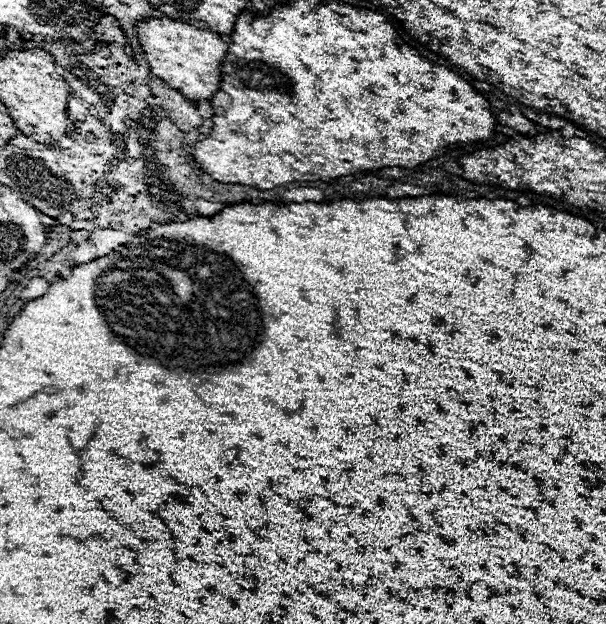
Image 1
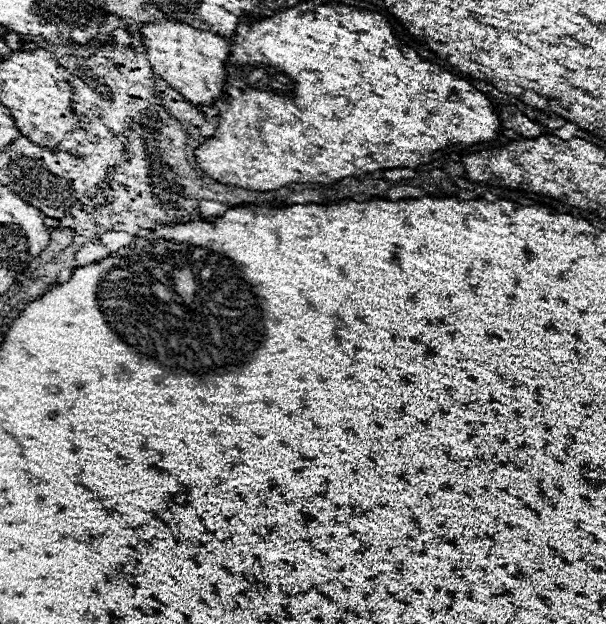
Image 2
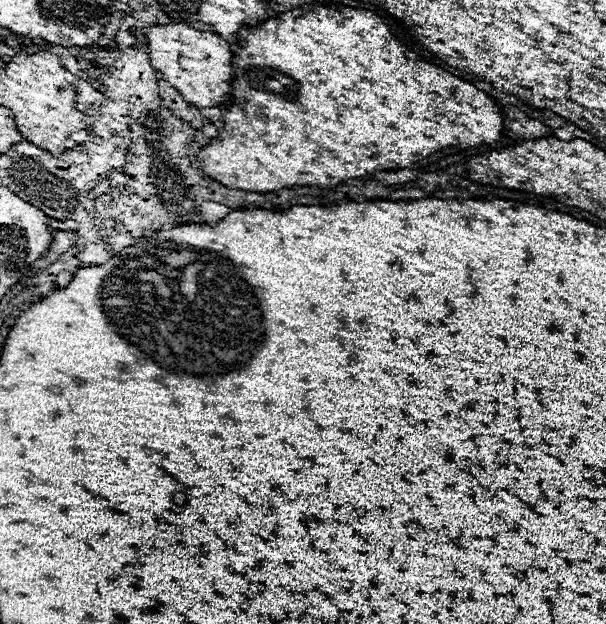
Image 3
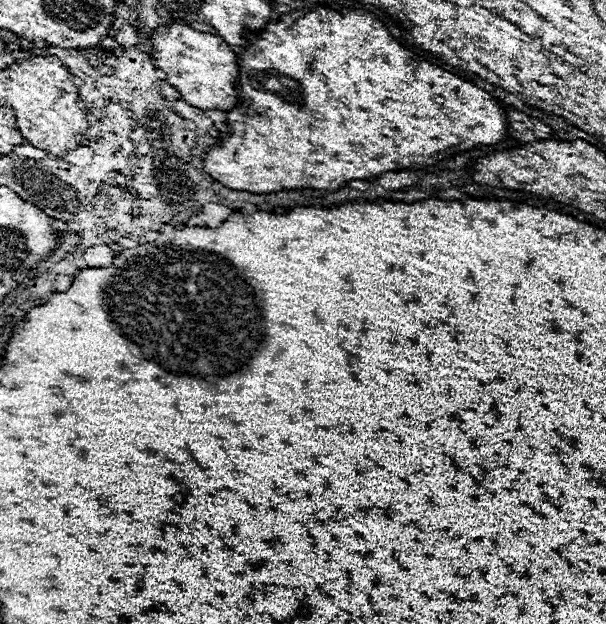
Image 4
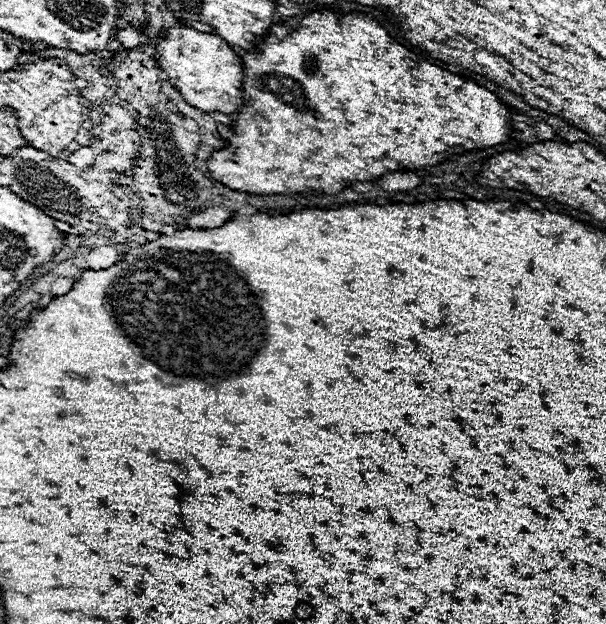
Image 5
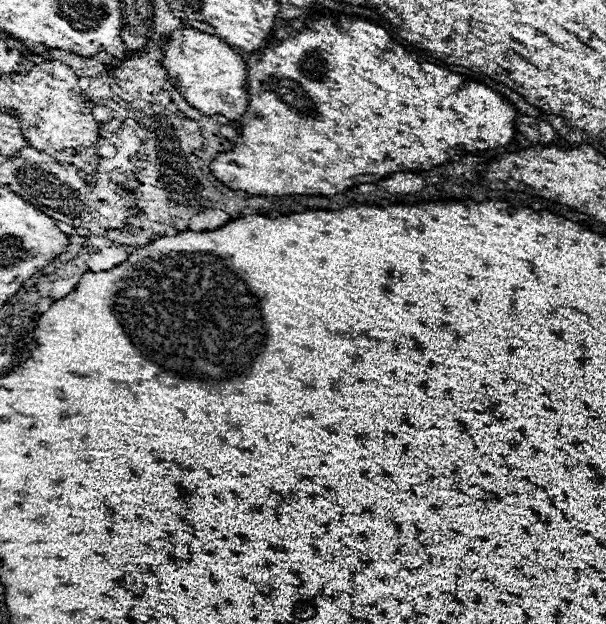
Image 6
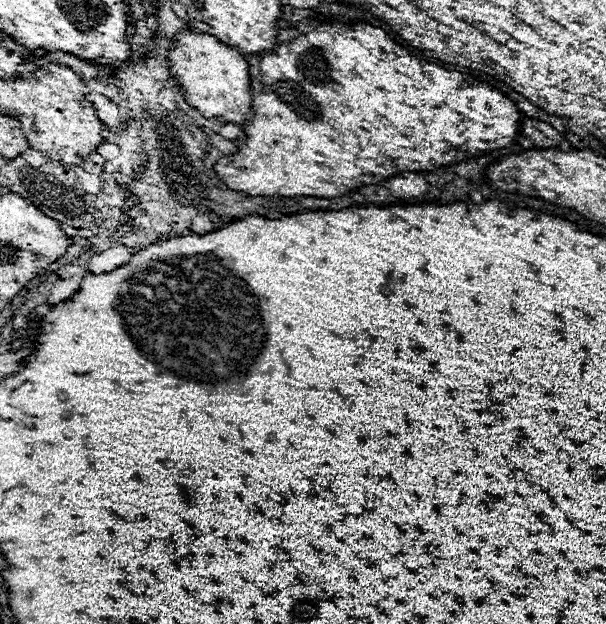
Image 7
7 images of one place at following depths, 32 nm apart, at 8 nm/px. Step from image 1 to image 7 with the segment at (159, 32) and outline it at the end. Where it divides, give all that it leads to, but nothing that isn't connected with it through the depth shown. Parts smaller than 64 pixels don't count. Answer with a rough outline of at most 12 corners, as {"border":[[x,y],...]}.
{"border":[[182,30],[172,80],[202,116],[242,126],[248,62],[212,34]]}

